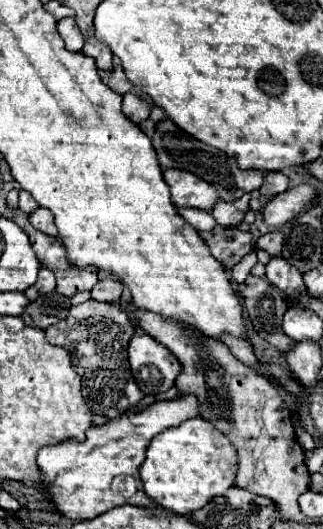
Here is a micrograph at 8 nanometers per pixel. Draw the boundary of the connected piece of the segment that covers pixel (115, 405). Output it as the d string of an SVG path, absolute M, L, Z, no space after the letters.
M86 301L70 309L68 317L46 329L46 337L54 345L70 345L74 371L82 377L82 395L94 415L114 419L134 407L144 395L138 389L128 365L128 341L136 333L128 315L108 303Z

